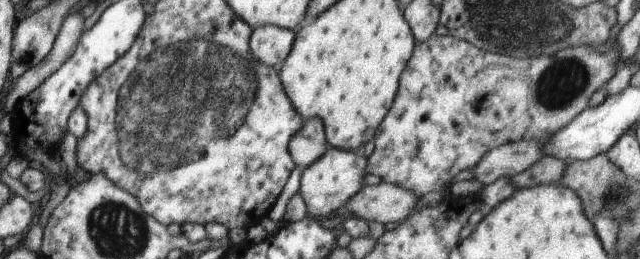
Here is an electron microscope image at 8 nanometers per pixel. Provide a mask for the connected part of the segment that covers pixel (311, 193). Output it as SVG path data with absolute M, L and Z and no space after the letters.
M327 148L327 152L315 160L311 166L305 168L301 174L300 189L298 192L306 204L308 216L317 219L327 219L335 211L341 212L341 208L363 188L367 168L367 158L357 156L353 150L341 148Z

